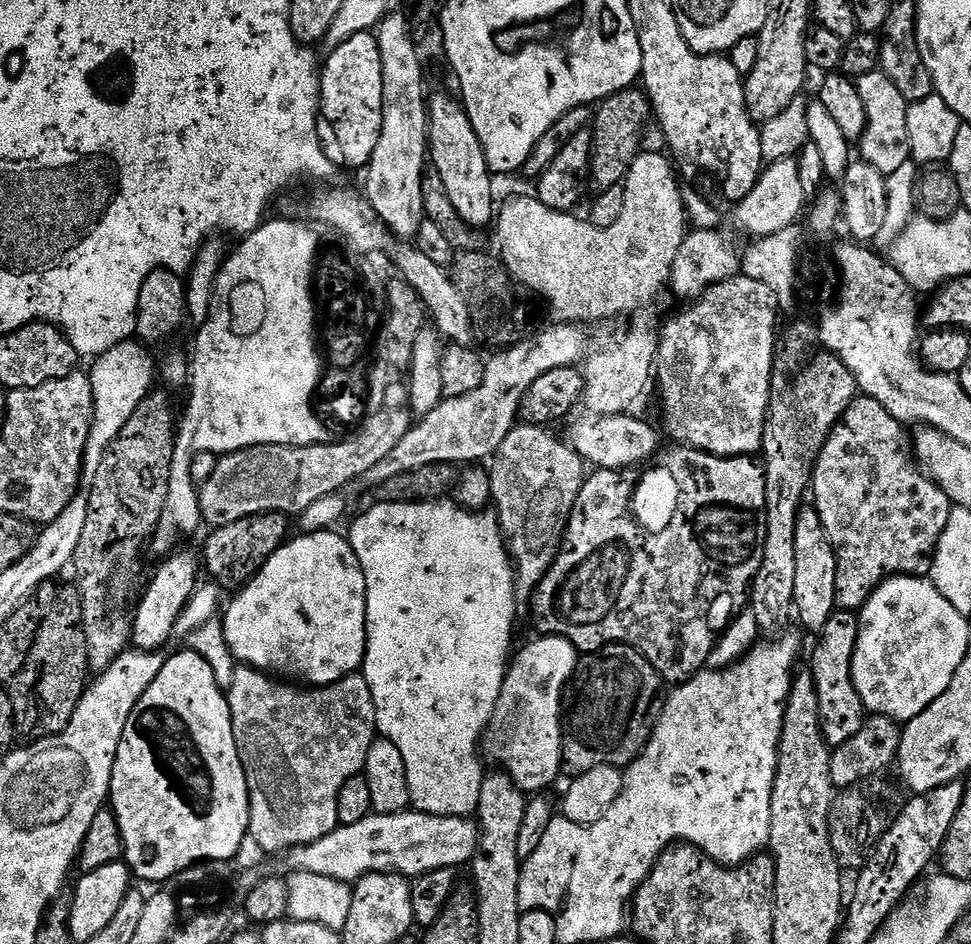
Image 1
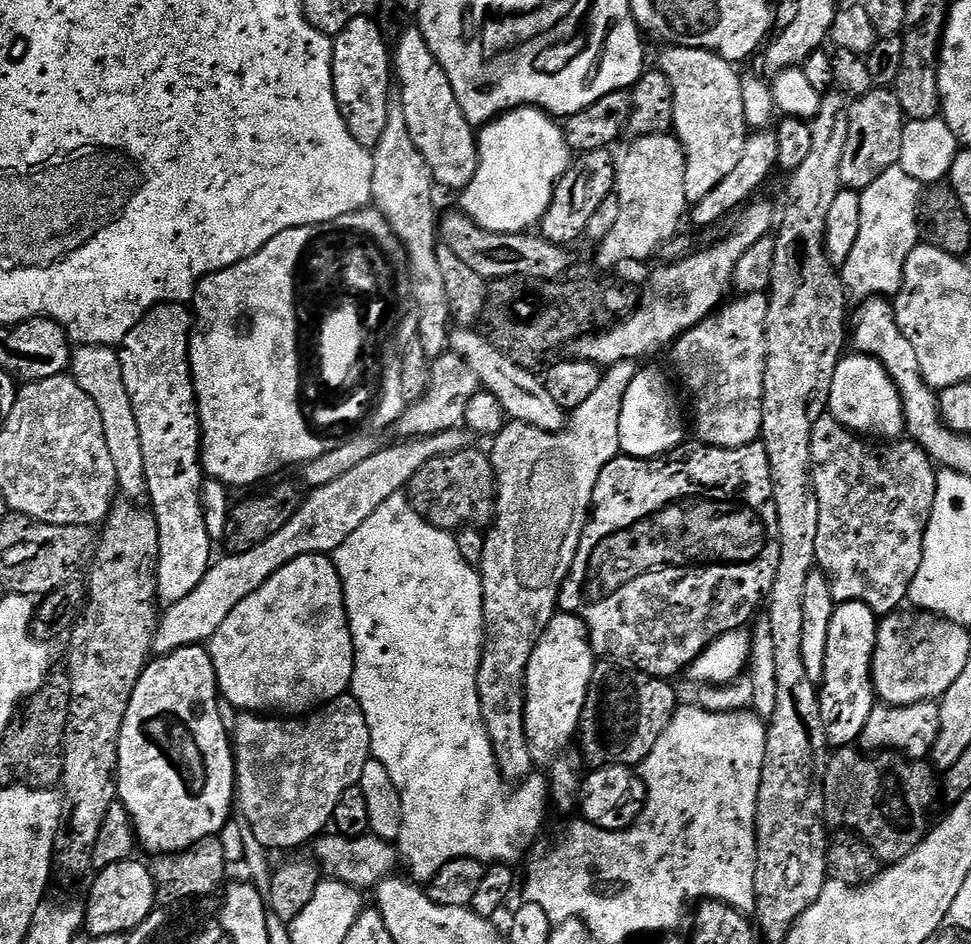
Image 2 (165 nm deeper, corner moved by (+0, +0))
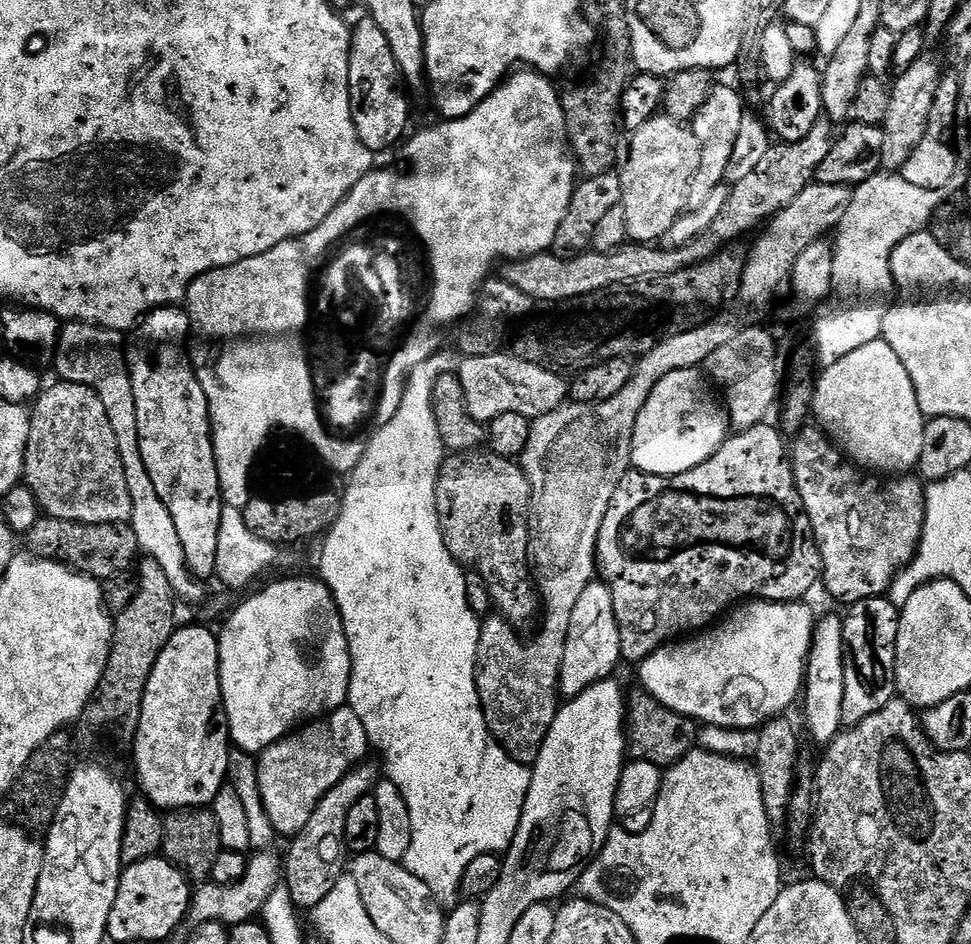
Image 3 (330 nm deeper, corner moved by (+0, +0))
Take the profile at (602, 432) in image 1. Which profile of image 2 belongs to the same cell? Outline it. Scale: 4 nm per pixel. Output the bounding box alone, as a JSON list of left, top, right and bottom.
[450,326,566,432]

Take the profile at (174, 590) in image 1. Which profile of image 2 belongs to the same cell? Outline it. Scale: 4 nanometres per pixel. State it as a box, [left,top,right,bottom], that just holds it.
[119,302,214,606]

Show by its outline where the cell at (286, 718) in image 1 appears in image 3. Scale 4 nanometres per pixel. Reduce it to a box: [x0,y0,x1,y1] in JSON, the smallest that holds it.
[256,706,370,838]

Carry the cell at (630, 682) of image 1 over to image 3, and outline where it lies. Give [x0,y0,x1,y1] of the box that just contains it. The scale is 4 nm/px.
[626,690,698,770]

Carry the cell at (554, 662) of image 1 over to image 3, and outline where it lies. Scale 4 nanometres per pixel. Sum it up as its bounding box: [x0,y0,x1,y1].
[560,582,622,698]

